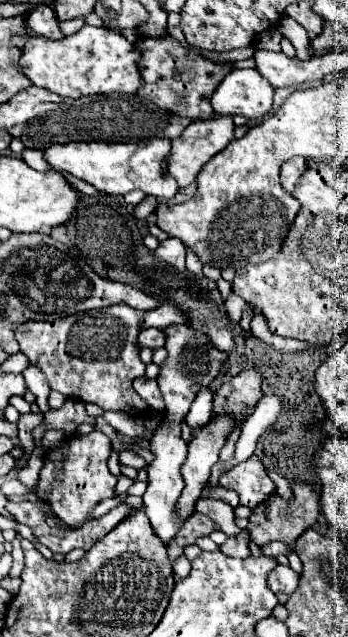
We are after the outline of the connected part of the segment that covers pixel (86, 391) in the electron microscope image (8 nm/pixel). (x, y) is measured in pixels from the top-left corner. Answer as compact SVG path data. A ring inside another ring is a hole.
M118 303L118 305L70 315L60 321L22 323L22 327L18 327L16 339L20 343L20 351L30 359L32 365L42 369L50 387L60 391L62 395L76 397L84 403L86 401L96 403L104 411L120 411L126 415L134 415L134 413L146 415L150 411L150 407L146 405L146 401L142 401L142 397L132 387L132 381L140 375L144 375L144 367L146 367L140 361L140 343L138 343L138 335L142 331L142 317L144 317L144 311L134 309L126 303Z

